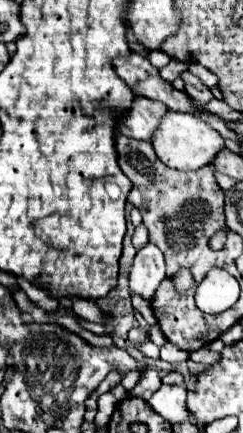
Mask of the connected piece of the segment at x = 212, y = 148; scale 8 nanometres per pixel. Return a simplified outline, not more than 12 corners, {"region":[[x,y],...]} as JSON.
{"region":[[169,110],[155,132],[157,156],[199,170],[225,140],[205,120]]}

